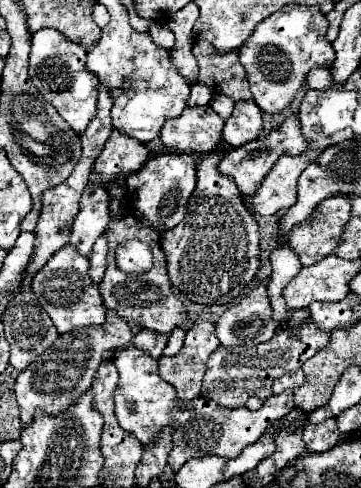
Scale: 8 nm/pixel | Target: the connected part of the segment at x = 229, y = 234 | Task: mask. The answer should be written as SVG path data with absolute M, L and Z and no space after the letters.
M222 140L216 152L210 152L198 164L198 184L188 200L184 220L160 240L166 252L170 284L196 304L230 304L260 268L258 224L240 200L242 194L236 182L220 174L220 156L224 156Z

